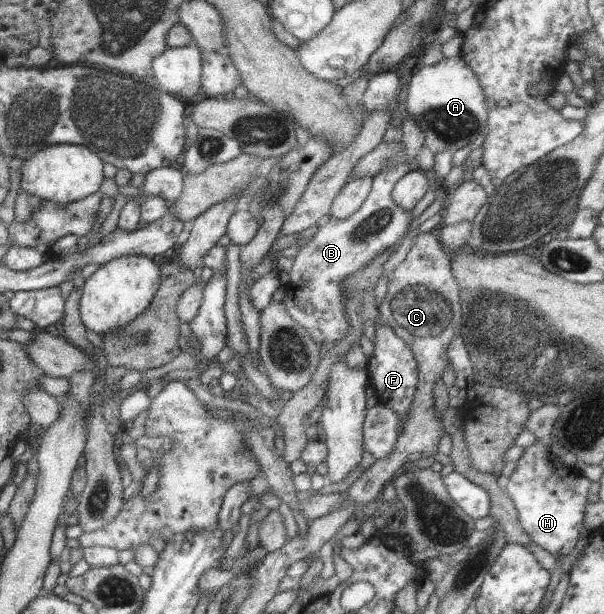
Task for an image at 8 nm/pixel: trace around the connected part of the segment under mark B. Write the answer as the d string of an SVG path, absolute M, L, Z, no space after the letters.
M406 161L394 169L377 173L372 177L372 186L360 209L346 219L326 217L318 226L316 233L311 236L312 239L300 247L300 251L292 258L292 266L287 272L288 281L282 286L283 295L280 302L286 307L286 312L294 319L294 322L306 329L319 346L322 340L333 343L342 338L348 328L347 316L343 309L342 280L348 274L362 270L361 268L370 262L374 255L380 254L392 246L394 242L398 242L400 236L411 224L410 211L400 210L391 198L394 184L404 174L407 174L411 167L412 165Z

